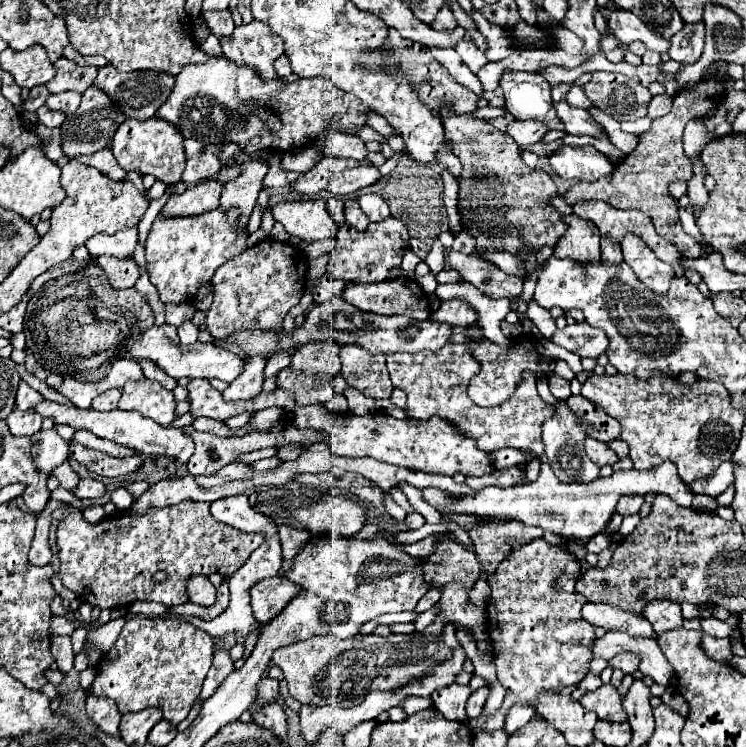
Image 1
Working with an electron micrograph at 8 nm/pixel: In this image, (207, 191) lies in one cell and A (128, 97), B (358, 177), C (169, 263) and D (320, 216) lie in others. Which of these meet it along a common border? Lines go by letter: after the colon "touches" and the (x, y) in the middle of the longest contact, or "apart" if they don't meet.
A: apart
B: apart
C: touches (190, 215)
D: apart

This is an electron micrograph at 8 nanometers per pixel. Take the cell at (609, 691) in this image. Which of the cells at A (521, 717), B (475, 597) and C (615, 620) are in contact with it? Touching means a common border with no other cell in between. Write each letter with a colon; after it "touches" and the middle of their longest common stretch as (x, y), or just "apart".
A: apart
B: apart
C: apart

